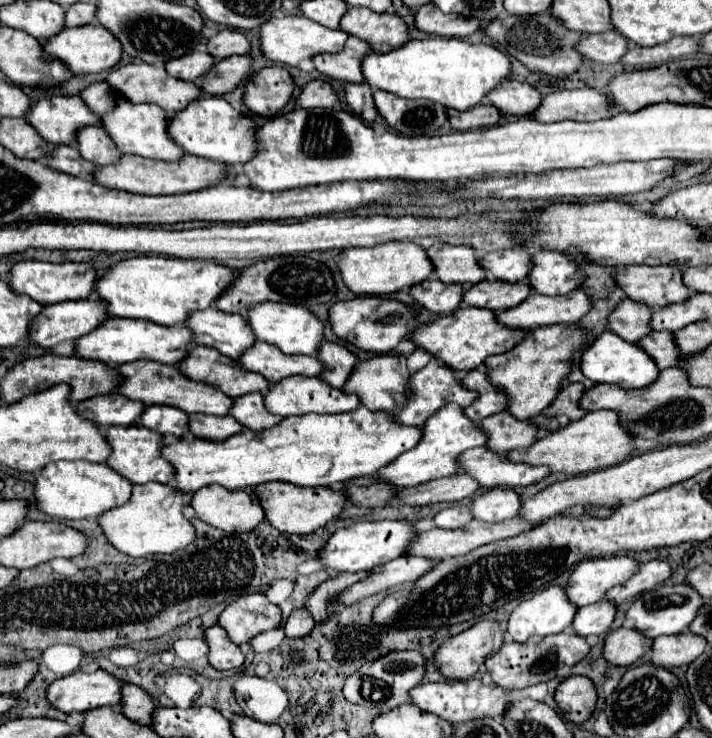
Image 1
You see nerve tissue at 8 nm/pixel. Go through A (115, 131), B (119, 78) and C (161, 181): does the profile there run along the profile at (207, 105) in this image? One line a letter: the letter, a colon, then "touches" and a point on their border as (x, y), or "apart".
A: touches (171, 137)
B: touches (187, 105)
C: touches (204, 157)

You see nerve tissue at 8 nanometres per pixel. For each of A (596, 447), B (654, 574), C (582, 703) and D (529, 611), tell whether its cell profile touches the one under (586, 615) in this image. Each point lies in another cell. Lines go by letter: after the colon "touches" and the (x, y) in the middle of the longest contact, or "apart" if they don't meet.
A: apart
B: touches (610, 601)
C: apart
D: touches (573, 618)

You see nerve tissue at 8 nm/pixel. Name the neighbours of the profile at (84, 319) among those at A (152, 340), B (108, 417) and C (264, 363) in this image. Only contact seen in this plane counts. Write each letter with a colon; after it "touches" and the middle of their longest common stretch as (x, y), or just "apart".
A: touches (92, 330)
B: apart
C: apart

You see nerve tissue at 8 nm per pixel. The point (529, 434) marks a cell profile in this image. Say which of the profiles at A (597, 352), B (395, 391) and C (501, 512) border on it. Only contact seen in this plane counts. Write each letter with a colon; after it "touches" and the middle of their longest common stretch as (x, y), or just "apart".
A: apart
B: apart
C: apart

